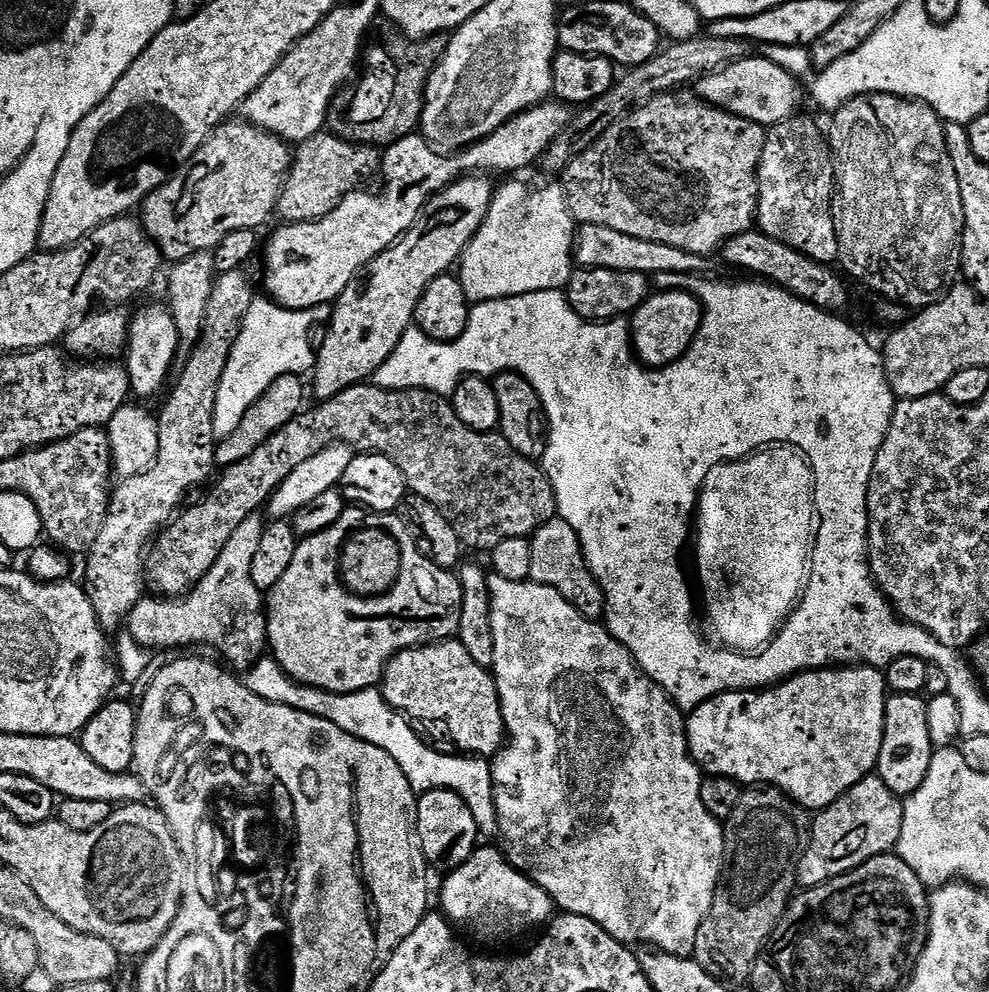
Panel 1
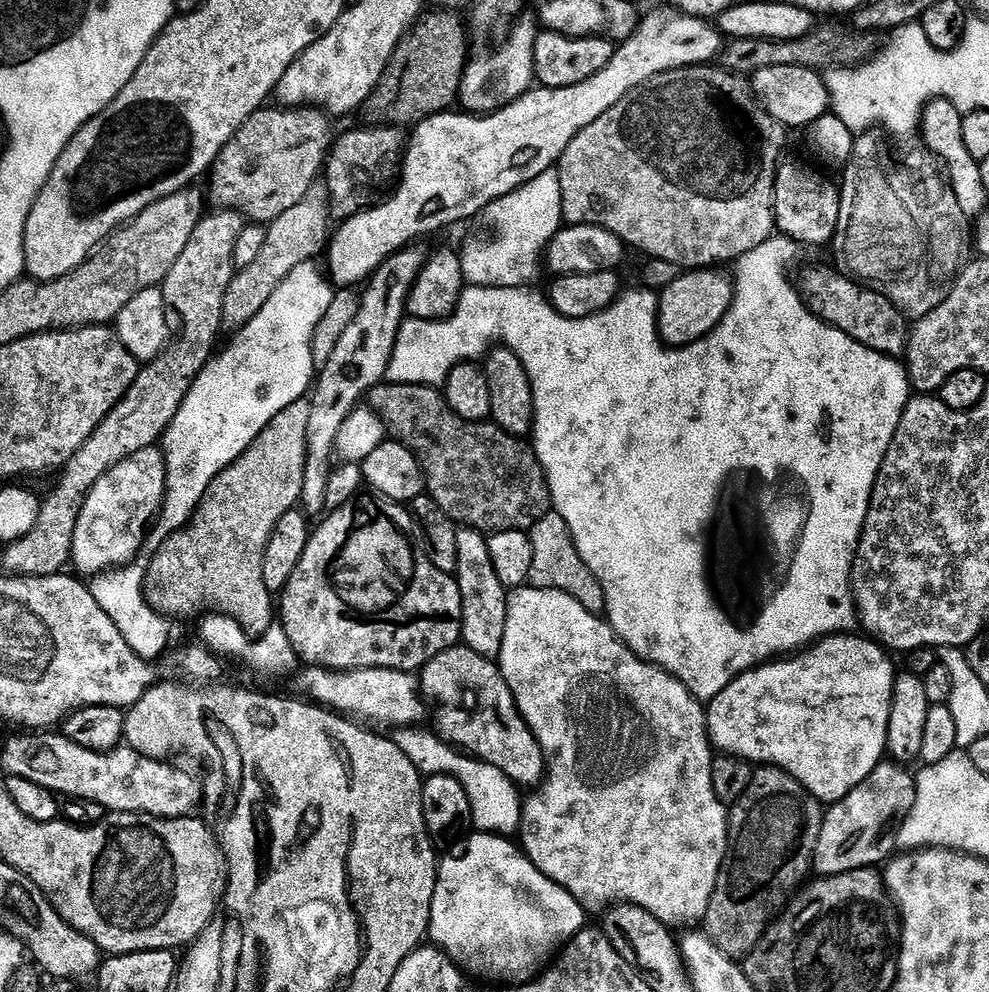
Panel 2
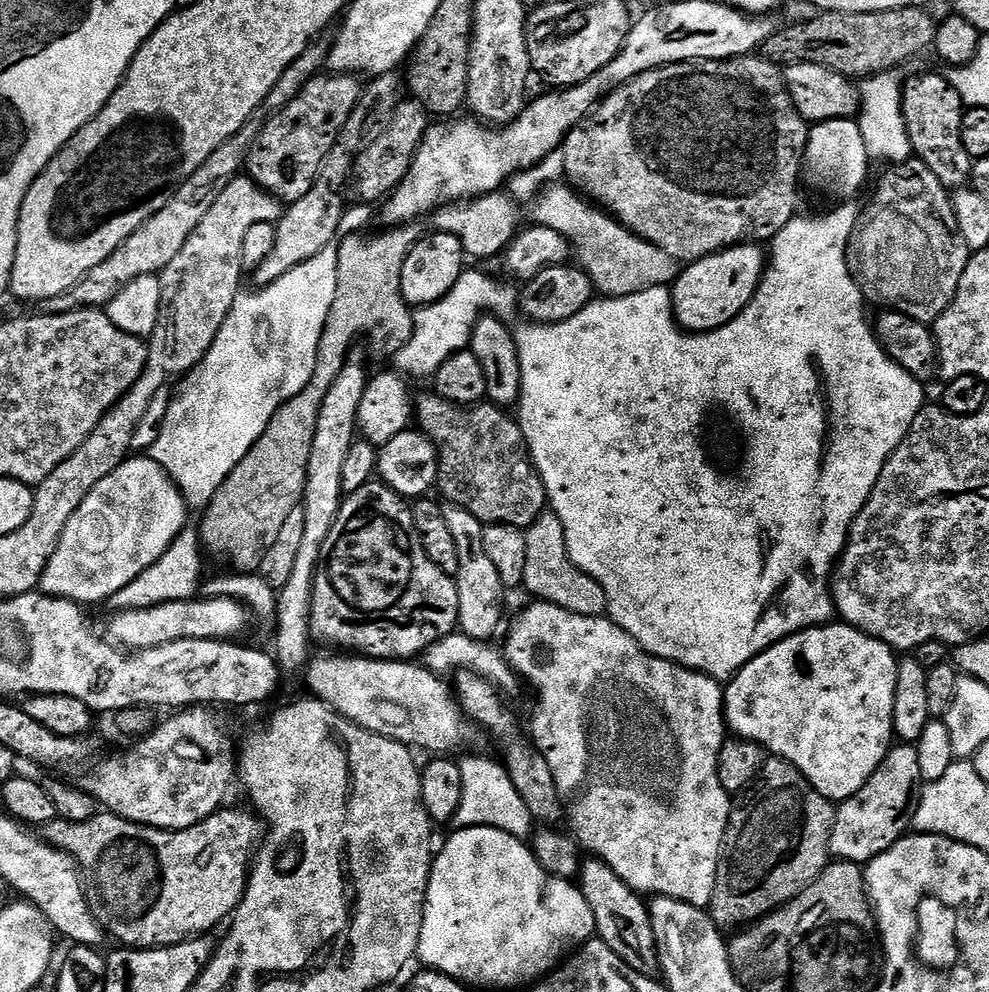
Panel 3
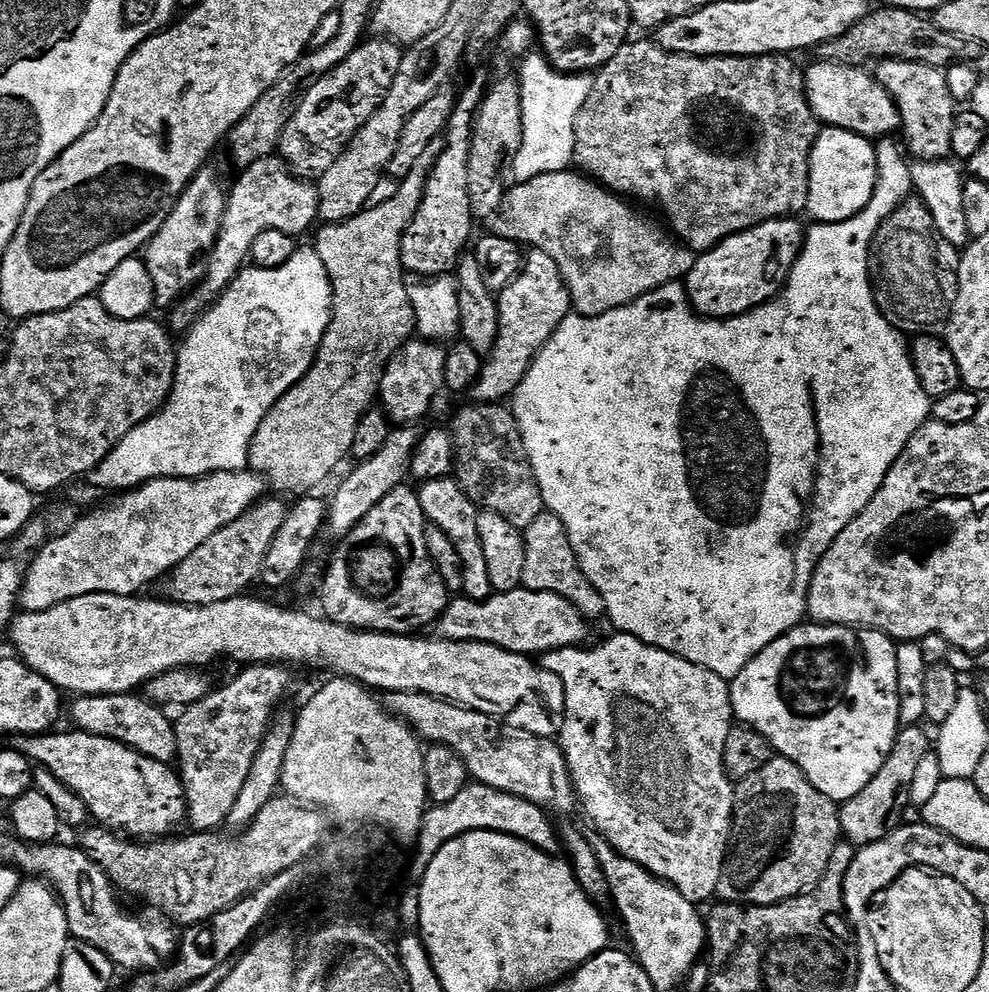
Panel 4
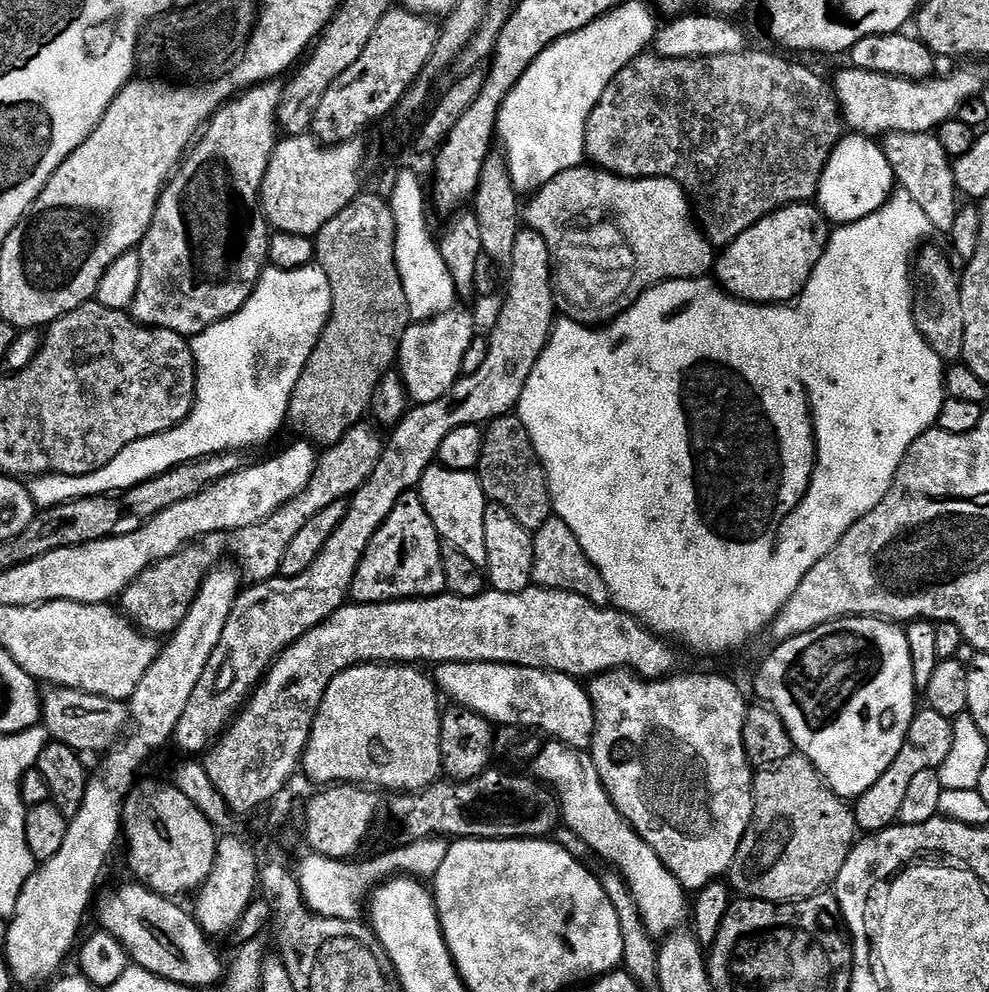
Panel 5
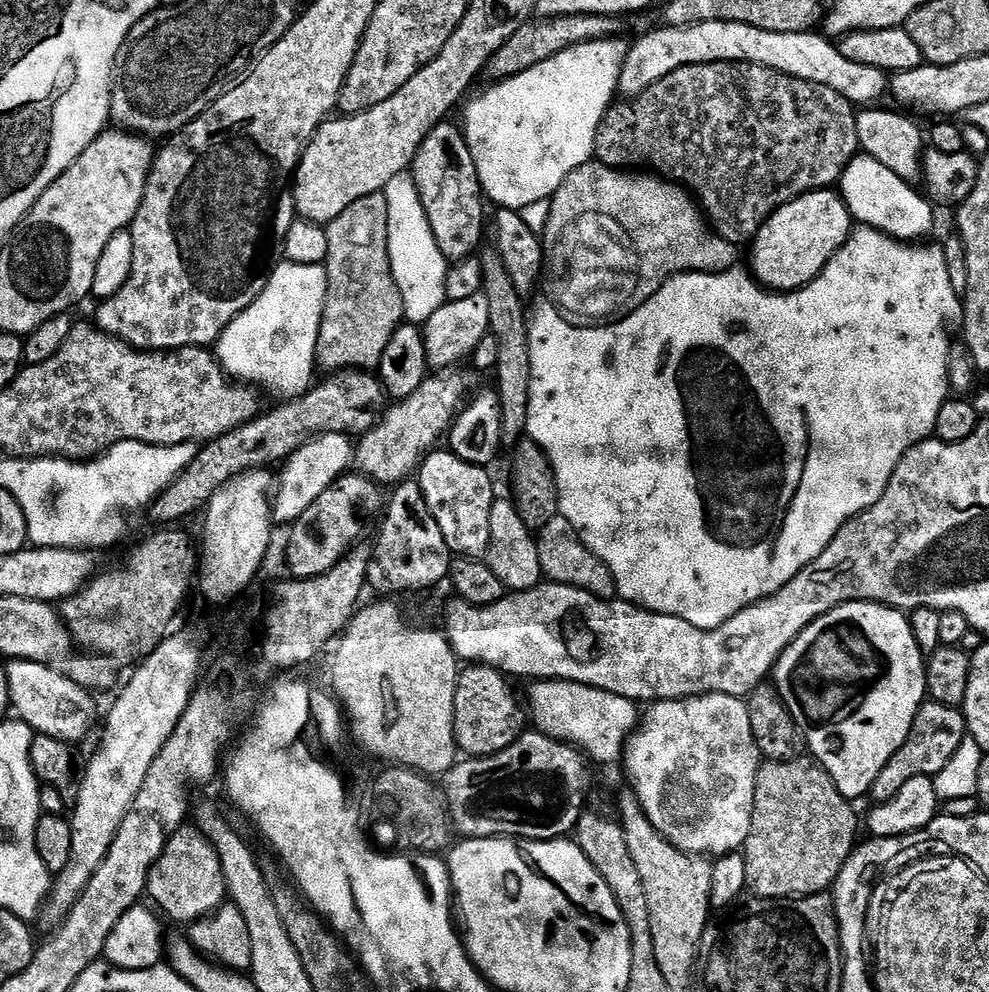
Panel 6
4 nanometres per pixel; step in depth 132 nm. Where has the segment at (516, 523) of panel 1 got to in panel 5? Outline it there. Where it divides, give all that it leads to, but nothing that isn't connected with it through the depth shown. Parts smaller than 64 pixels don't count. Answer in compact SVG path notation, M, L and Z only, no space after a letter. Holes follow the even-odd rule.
M512 414L500 416L483 429L482 437L480 460L474 471L480 479L485 497L499 508L506 509L523 528L540 528L550 518L548 482L519 419Z

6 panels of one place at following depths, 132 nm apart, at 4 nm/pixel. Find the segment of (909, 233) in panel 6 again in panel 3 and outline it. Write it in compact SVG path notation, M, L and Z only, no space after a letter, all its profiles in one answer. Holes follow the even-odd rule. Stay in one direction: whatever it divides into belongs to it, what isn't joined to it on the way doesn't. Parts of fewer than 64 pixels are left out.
M855 119L822 120L809 127L802 161L802 180L814 191L833 196L836 202L851 201L868 180L868 164L870 157L866 142L862 142L860 125Z

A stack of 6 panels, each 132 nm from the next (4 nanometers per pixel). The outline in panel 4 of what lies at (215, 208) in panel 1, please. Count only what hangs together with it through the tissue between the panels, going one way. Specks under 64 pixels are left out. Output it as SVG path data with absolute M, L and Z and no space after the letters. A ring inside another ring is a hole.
M387 38L370 40L355 48L339 66L330 70L330 74L326 74L321 80L314 82L314 86L310 86L310 90L297 106L296 113L290 118L280 139L278 152L293 176L299 176L300 179L309 182L320 181L326 174L326 170L330 170L330 166L334 166L334 162L338 162L344 149L356 137L357 130L375 114L380 103L386 98L386 94L394 82L394 74L398 74L398 66L402 62L404 52L401 45L397 44L395 40Z

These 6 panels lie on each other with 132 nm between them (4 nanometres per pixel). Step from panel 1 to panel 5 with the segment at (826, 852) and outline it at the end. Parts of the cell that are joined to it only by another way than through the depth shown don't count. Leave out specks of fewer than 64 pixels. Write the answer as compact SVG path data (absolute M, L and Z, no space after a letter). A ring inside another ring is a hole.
M931 710L917 711L898 758L894 758L886 774L882 774L882 778L878 778L878 782L874 782L870 790L866 790L854 801L856 827L861 833L880 832L883 828L893 827L899 821L902 798L906 798L906 790L910 782L914 782L914 774L939 769L946 754L952 749L953 727L953 721L948 720L942 714Z

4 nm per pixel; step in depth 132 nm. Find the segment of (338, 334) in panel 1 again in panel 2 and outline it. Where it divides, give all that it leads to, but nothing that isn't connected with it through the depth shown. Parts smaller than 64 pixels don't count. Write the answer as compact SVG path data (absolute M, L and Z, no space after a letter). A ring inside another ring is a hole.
M409 246L396 252L388 260L383 260L380 267L372 273L363 289L365 292L360 296L354 322L343 325L341 332L344 333L337 338L328 361L325 364L323 361L310 389L310 422L306 426L308 457L300 495L303 511L309 517L319 517L325 511L327 480L334 469L332 456L336 452L335 439L338 438L342 422L388 375L398 330L406 319L408 295L426 259L426 252L416 247Z

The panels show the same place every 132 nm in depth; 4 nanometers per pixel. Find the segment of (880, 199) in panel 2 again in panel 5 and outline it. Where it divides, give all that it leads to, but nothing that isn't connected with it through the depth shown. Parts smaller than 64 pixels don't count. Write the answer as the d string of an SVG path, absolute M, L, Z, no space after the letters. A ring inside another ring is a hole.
M924 246L919 249L914 260L914 268L932 289L928 296L917 295L912 302L912 317L923 334L934 354L945 362L956 362L964 354L964 323L962 322L962 306L960 305L960 280L952 273L948 260L936 248ZM920 256L920 257L919 257ZM917 268L917 269L916 269Z

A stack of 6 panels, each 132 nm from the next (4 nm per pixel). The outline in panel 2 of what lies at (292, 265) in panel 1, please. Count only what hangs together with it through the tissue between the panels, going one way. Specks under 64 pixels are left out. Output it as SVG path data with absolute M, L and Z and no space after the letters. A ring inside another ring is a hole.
M675 6L656 8L649 16L647 13L641 19L629 40L617 47L614 58L610 58L610 62L606 62L606 66L598 70L594 78L586 78L586 82L578 82L578 86L536 86L519 96L513 104L508 104L497 112L476 115L449 110L426 118L411 129L412 140L410 136L410 143L402 156L402 175L395 191L375 208L368 208L343 221L337 227L340 229L331 233L330 243L326 248L326 272L331 283L336 286L363 285L383 260L388 260L396 252L409 247L415 241L412 240L415 236L428 236L447 224L456 224L459 220L470 219L471 216L479 217L498 198L526 186L526 182L538 178L538 174L546 174L546 170L556 168L566 146L574 142L578 133L586 130L590 122L598 122L598 118L602 118L602 114L606 114L610 106L618 106L618 102L622 102L626 94L663 72L707 65L717 57L721 48L721 33L707 19L681 12Z

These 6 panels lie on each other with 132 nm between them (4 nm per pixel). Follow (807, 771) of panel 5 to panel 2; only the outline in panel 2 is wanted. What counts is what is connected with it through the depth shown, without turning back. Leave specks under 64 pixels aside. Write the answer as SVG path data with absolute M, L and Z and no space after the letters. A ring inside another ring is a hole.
M760 766L753 771L745 793L728 808L728 849L702 921L704 935L722 954L743 958L752 952L769 924L809 879L808 872L813 871L812 855L816 853L823 821L821 801L815 800L789 772L771 766Z

